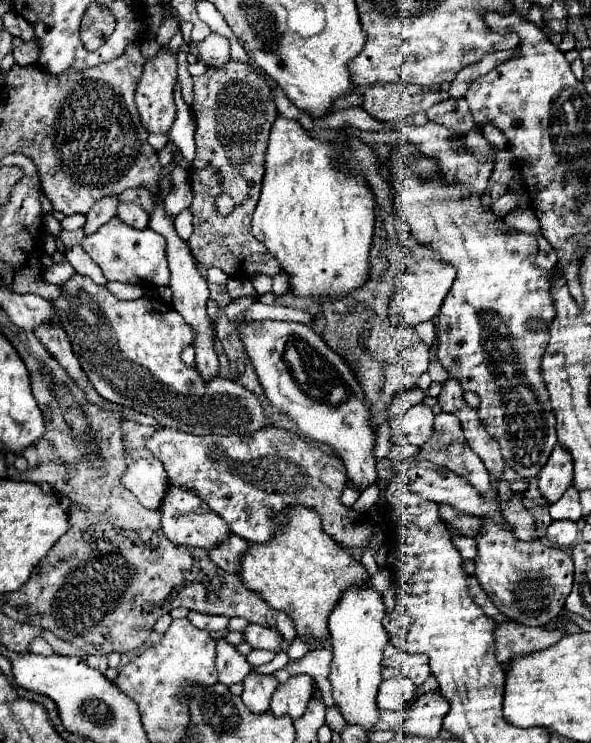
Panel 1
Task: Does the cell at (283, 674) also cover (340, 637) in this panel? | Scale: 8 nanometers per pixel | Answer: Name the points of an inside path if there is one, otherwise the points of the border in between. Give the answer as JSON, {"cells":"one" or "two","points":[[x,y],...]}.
{"cells":"two","points":[[328,646],[333,654],[333,658],[330,664],[329,681],[332,685],[332,694],[334,700],[336,701],[336,706]]}

